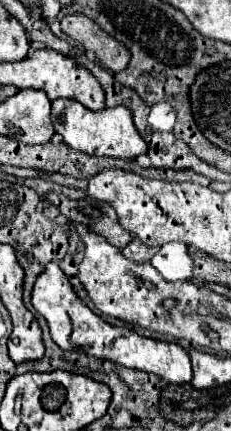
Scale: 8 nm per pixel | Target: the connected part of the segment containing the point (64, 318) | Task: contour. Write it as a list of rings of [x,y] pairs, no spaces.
[[[51,262],[37,278],[33,288],[33,306],[39,314],[45,316],[51,338],[57,342],[63,350],[81,350],[95,358],[105,358],[111,362],[117,362],[127,368],[145,370],[161,376],[169,384],[185,384],[191,382],[191,360],[189,354],[177,344],[177,342],[161,342],[153,338],[139,336],[137,332],[129,328],[119,328],[107,324],[103,318],[99,318],[95,312],[91,312],[81,298],[75,294],[69,278],[63,274],[63,270]]]

